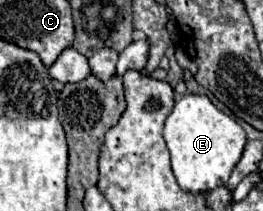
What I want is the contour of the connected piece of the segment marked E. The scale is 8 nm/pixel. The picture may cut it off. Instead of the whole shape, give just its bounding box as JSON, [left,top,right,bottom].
[164,95,246,193]

